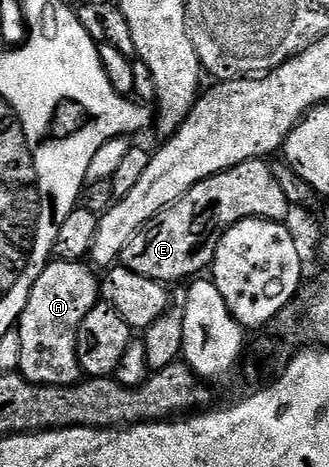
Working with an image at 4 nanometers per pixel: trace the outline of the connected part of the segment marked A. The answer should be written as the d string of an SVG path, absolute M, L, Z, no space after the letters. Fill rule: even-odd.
M55 258L47 263L40 277L36 277L36 285L32 285L32 293L28 293L28 301L16 324L20 337L18 371L28 381L36 385L72 385L83 378L82 366L78 360L80 325L84 317L88 317L90 310L100 302L100 279L93 273L95 274L85 262L73 263L67 259Z

